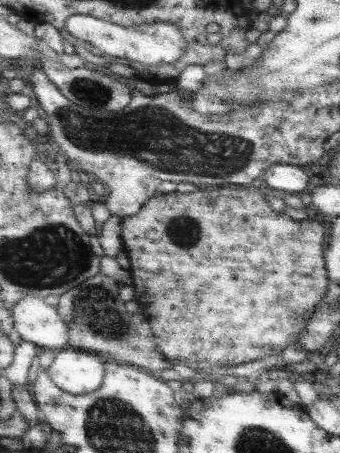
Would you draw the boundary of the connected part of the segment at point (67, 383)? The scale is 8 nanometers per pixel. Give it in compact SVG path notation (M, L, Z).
M66 348L56 354L54 362L44 372L48 372L54 384L58 384L64 392L82 396L96 392L102 386L106 374L106 360L92 352Z

